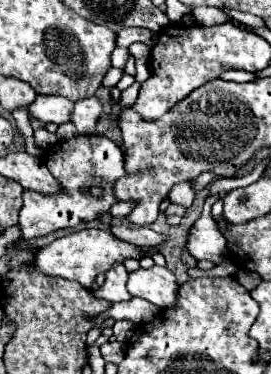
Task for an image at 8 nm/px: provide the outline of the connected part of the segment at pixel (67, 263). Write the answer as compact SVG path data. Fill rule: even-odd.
M89 228L89 230L81 230L81 232L73 232L69 236L63 236L59 240L55 240L53 244L41 248L37 252L37 260L35 260L35 268L41 270L43 274L49 276L59 276L59 278L67 278L67 280L75 280L81 286L89 288L95 282L95 276L101 272L111 270L111 266L115 264L123 264L129 258L141 260L147 254L143 252L143 248L123 242L119 238L115 238L111 232L105 230L97 230L97 228Z

